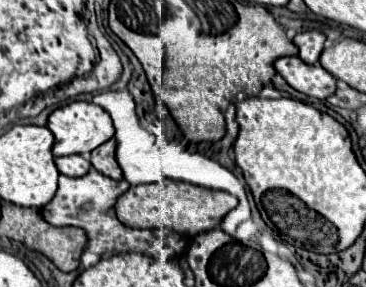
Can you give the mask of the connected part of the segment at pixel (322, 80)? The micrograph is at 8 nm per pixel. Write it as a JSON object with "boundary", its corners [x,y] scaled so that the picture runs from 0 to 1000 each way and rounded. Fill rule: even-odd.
{"boundary":[[[768,199],[751,213],[757,254],[817,324],[861,345],[893,345],[915,324],[915,268],[877,226],[839,226],[817,199]]]}

